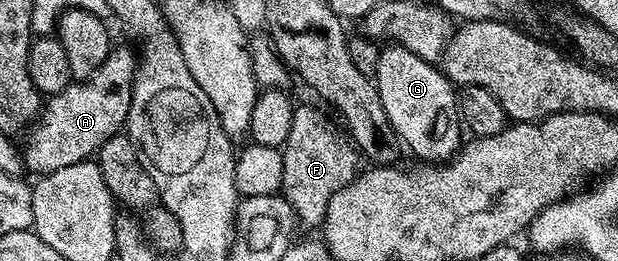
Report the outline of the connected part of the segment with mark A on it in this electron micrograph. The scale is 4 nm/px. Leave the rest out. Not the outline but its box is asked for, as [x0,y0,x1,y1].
[23,48,138,176]

